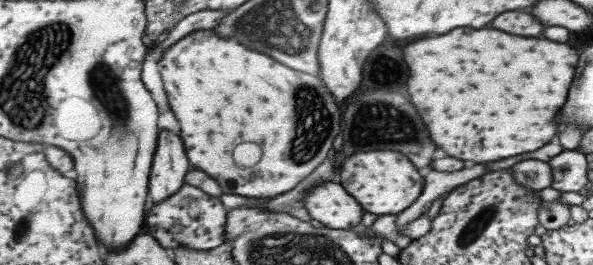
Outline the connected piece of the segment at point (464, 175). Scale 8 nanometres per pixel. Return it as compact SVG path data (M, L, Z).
M473 165L469 169L459 169L455 173L441 173L441 171L429 171L425 175L425 187L423 193L415 200L415 203L408 207L397 218L397 231L403 231L409 223L419 219L423 213L429 209L429 205L435 199L442 199L447 196L452 189L464 185L471 179L477 179L485 173L485 165Z

